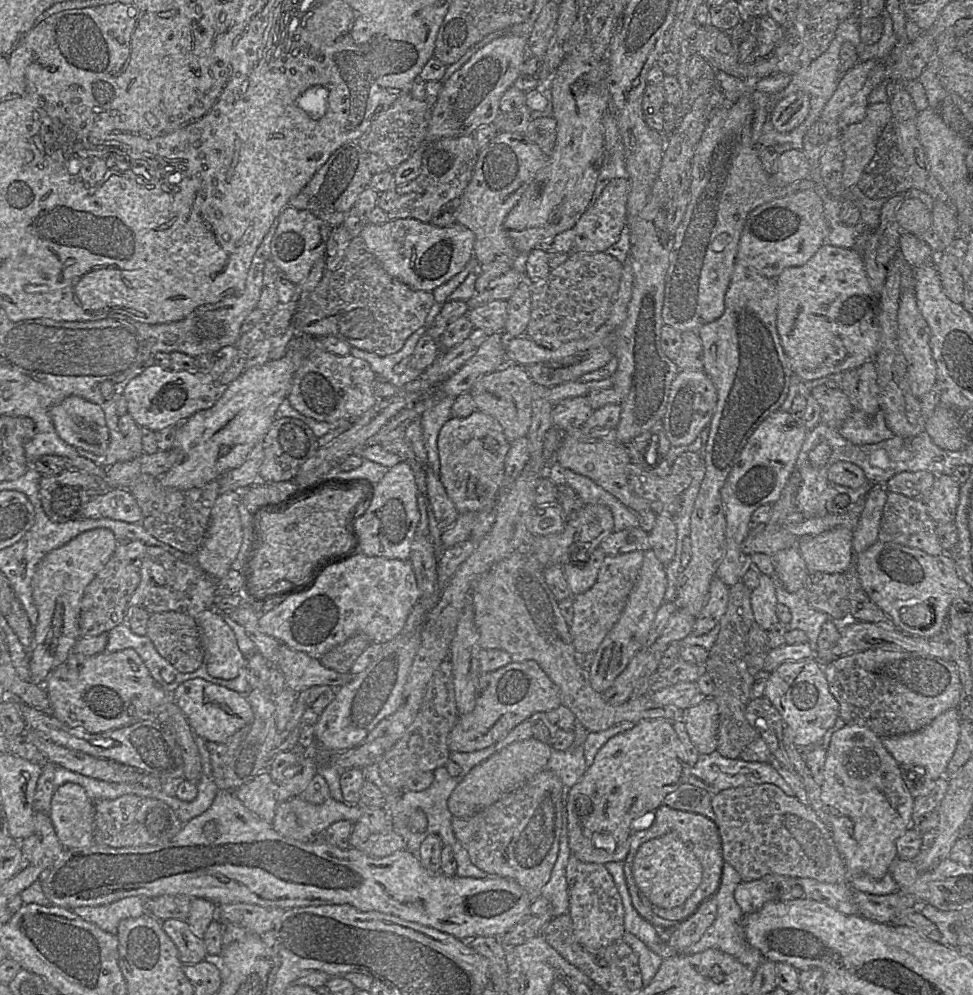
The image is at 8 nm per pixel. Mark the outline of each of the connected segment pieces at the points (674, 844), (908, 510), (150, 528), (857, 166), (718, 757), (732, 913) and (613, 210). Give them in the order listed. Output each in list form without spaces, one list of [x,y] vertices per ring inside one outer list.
[[[670,832],[643,843],[632,865],[634,881],[653,906],[672,909],[683,904],[702,880],[702,865],[676,833]]]
[[[888,492],[878,534],[879,541],[916,548],[931,556],[938,556],[945,552],[939,543],[936,529],[937,523],[930,517],[925,502]]]
[[[141,474],[129,490],[142,510],[141,523],[149,534],[185,554],[196,555],[204,541],[210,515],[219,496],[216,480],[201,487],[180,490],[162,485],[158,477]]]
[[[889,102],[870,104],[865,118],[848,126],[840,135],[845,153],[845,189],[849,190],[858,185],[865,168],[875,155],[878,140],[891,117]]]
[[[716,750],[711,754],[700,754],[697,762],[690,768],[687,783],[707,790],[713,796],[719,792],[735,787],[750,787],[769,783],[781,788],[788,796],[795,797],[795,793],[782,776],[767,762],[747,762],[740,758],[728,759]]]
[[[727,862],[724,863],[722,869],[722,883],[717,900],[717,915],[712,925],[705,931],[699,941],[686,948],[679,954],[696,954],[709,948],[714,948],[728,953],[735,957],[739,962],[747,966],[751,970],[756,970],[760,963],[764,960],[761,952],[752,947],[746,940],[745,930],[743,926],[744,913],[734,898],[734,891],[741,882],[738,872]]]
[[[613,179],[607,184],[599,198],[590,204],[573,228],[575,236],[572,252],[606,252],[620,239],[626,225],[628,192],[628,179]]]

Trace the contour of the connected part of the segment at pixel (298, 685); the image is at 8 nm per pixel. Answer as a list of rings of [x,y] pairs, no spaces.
[[[280,643],[277,651],[276,666],[284,675],[287,688],[297,694],[313,686],[330,686],[340,688],[347,684],[352,675],[338,673],[325,668],[320,660],[308,656],[306,653],[296,651]]]

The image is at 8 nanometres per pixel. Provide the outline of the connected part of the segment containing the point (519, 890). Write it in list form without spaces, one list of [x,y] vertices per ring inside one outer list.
[[[218,789],[218,793],[209,809],[200,816],[197,816],[187,822],[180,832],[178,832],[170,840],[157,845],[135,847],[115,848],[94,843],[92,846],[85,849],[65,849],[54,865],[41,877],[40,882],[45,896],[51,903],[50,905],[57,905],[69,909],[74,909],[79,906],[105,905],[128,896],[139,896],[144,899],[152,899],[165,895],[186,895],[191,899],[204,898],[216,903],[217,905],[244,902],[264,907],[278,907],[284,909],[349,904],[364,912],[377,911],[397,916],[409,922],[415,922],[424,926],[435,928],[441,932],[451,934],[454,937],[467,942],[478,936],[500,937],[503,933],[512,928],[527,913],[533,901],[528,897],[523,888],[516,881],[510,878],[488,875],[485,878],[478,879],[472,877],[446,876],[441,872],[430,873],[422,866],[418,856],[410,852],[408,849],[397,851],[386,857],[376,858],[355,848],[340,849],[329,844],[325,840],[316,840],[305,843],[284,837],[273,829],[272,824],[261,820],[249,811],[235,796],[235,791],[220,789]]]

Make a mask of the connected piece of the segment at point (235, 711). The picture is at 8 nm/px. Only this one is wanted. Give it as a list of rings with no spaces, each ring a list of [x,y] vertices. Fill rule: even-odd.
[[[201,678],[181,683],[174,691],[174,697],[194,733],[206,741],[225,742],[239,729],[250,724],[254,718],[246,696]]]

